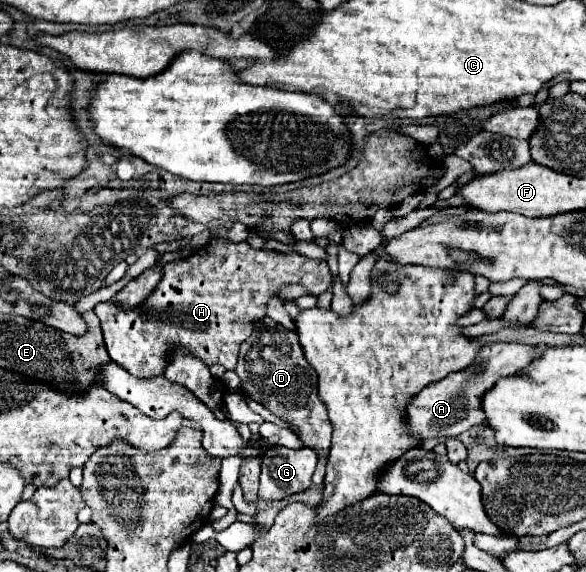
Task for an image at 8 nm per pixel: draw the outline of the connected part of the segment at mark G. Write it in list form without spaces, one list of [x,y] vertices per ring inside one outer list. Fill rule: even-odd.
[[[273,445],[261,455],[261,487],[263,499],[283,499],[305,491],[317,465],[313,449],[289,449]]]

